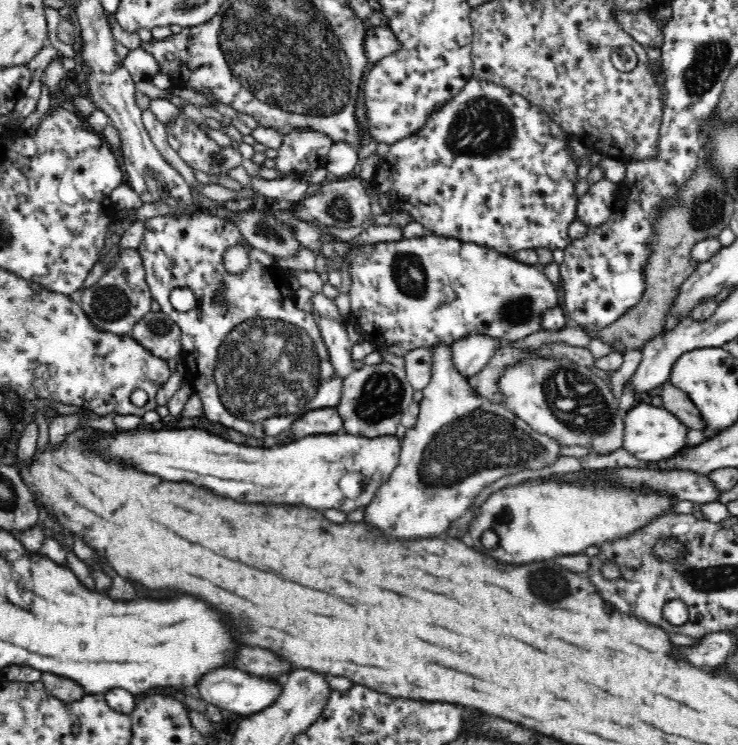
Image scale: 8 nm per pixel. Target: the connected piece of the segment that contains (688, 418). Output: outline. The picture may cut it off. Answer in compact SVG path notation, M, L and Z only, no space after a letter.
M666 383L658 389L656 394L660 395L663 407L670 411L686 428L698 429L701 427L694 403L686 393L676 388L671 383Z

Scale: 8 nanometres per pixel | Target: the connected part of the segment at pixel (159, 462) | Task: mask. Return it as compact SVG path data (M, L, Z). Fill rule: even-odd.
M150 427L124 431L120 435L118 444L114 444L114 448L118 448L118 456L130 456L130 460L138 460L138 464L142 464L141 468L146 468L146 472L158 472L160 476L170 476L170 480L198 480L198 484L210 484L214 492L234 496L236 500L286 500L288 504L308 504L318 509L336 508L346 514L371 503L377 490L390 478L401 454L401 442L395 436L370 440L346 432L302 437L296 444L268 450L236 444L198 429L179 431ZM352 471L365 475L365 487L357 498L346 497L338 485L340 478Z

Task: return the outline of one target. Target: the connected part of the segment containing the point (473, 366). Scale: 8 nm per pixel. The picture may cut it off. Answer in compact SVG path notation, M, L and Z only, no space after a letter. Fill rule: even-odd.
M470 336L451 348L452 365L463 378L476 379L490 362L498 341L486 336Z

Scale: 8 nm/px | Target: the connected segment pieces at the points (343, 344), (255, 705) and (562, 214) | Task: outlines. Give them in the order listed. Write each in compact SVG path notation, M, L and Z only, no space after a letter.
M318 316L318 325L330 352L330 359L336 372L346 378L355 369L352 365L352 342L348 338L347 326L334 316Z
M226 666L213 668L200 676L196 680L194 688L200 694L200 698L204 702L207 702L207 704L212 704L218 708L222 708L222 710L228 710L232 714L239 714L244 717L249 717L270 706L281 691L276 685L270 685L270 683L266 683L262 679L250 677L248 673Z
M472 77L466 81L466 84L463 84L454 96L444 100L439 108L431 109L426 120L422 122L422 126L416 132L402 136L400 140L389 144L389 147L386 157L381 160L379 169L372 179L372 184L379 192L389 194L393 211L407 212L414 220L420 222L429 234L434 233L438 236L454 237L471 243L482 244L509 257L522 249L549 248L553 251L557 248L565 249L571 243L572 238L570 238L568 226L577 218L579 203L575 185L578 182L579 167L577 149L573 148L568 133L560 124L554 122L541 107L532 105L527 98L520 96L517 92L512 92L502 85Z

